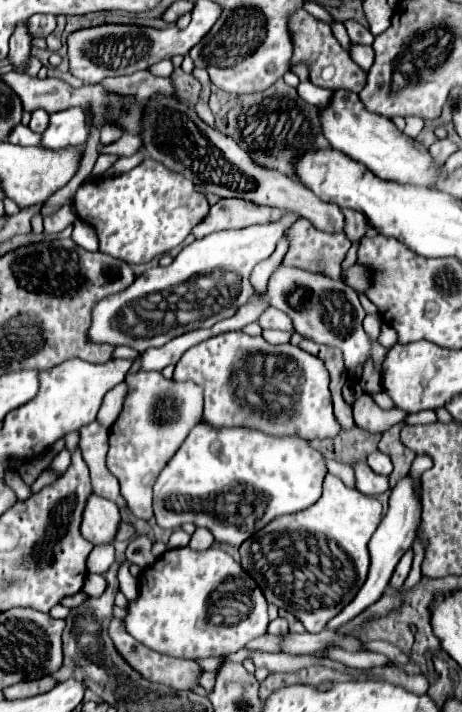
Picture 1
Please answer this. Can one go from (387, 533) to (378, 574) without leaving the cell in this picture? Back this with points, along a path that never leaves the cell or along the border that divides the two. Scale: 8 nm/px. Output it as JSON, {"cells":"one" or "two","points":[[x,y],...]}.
{"cells":"one","points":[[382,554]]}

